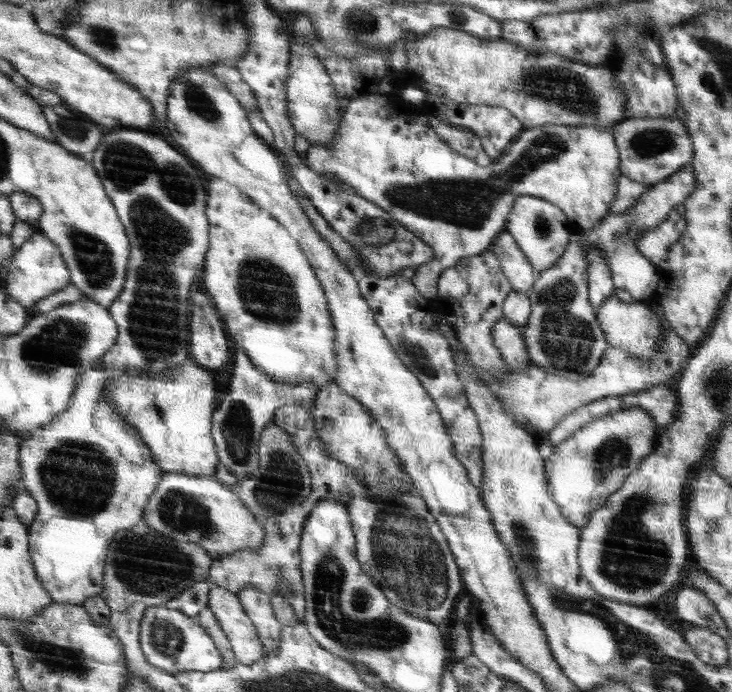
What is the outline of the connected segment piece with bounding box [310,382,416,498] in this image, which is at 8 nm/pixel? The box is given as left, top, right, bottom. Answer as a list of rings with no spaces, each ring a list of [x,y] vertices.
[[[334,382],[320,387],[318,394],[316,394],[316,404],[314,410],[310,412],[313,414],[314,426],[317,427],[318,437],[324,441],[324,446],[329,450],[331,458],[340,460],[344,465],[350,466],[354,477],[364,479],[366,486],[369,487],[370,493],[378,495],[382,498],[390,498],[402,493],[416,494],[412,478],[408,476],[408,472],[404,470],[404,466],[400,464],[397,458],[397,452],[392,450],[386,442],[385,430],[373,415],[370,414],[369,408],[363,403],[358,402],[352,395],[346,394]]]

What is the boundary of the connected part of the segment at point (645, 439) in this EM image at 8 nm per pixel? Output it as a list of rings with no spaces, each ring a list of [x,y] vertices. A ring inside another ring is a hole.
[[[640,407],[608,413],[589,422],[570,438],[545,452],[549,490],[565,518],[579,529],[588,524],[590,515],[606,504],[609,497],[653,454],[660,430],[653,415]]]

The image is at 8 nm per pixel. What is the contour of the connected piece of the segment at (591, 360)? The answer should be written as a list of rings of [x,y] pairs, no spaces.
[[[690,164],[685,165],[673,177],[652,185],[628,213],[606,214],[606,218],[602,218],[602,222],[593,229],[577,229],[564,256],[556,265],[542,270],[527,292],[532,300],[532,313],[528,325],[521,331],[534,366],[570,379],[588,378],[593,373],[604,360],[602,356],[610,346],[604,338],[605,334],[602,334],[601,324],[598,323],[597,308],[589,301],[587,292],[589,250],[595,248],[608,258],[612,283],[616,289],[628,291],[636,301],[652,299],[660,284],[660,271],[656,264],[641,254],[638,243],[650,229],[658,228],[678,205],[684,203],[697,190],[697,186],[696,171]]]

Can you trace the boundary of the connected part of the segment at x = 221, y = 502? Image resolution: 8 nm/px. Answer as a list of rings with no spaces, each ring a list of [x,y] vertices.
[[[165,473],[157,490],[145,506],[146,524],[180,542],[190,542],[204,547],[213,560],[240,552],[256,550],[265,541],[263,521],[242,502],[240,494],[213,476]]]

